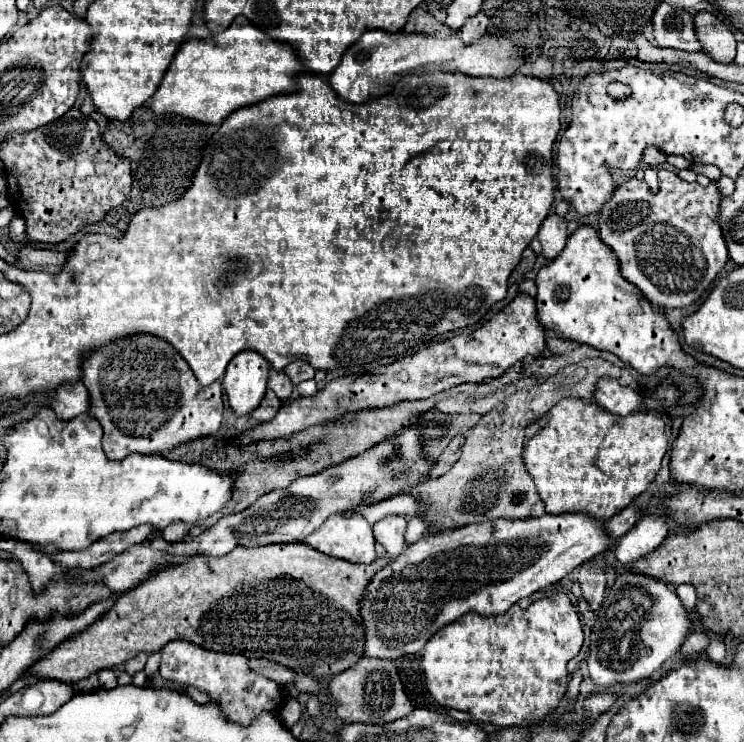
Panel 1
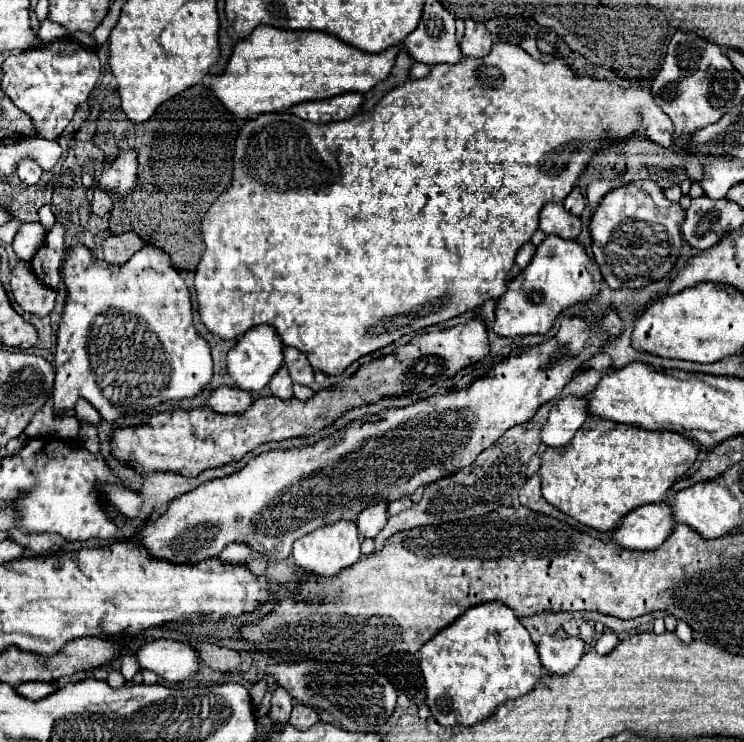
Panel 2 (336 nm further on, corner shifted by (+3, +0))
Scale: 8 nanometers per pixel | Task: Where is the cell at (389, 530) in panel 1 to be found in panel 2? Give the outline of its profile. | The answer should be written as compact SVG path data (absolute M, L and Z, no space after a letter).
M378 503L378 505L372 505L370 509L364 509L358 519L356 519L356 525L358 525L358 531L368 539L368 537L376 537L386 521L388 521L388 509L386 509L386 503Z

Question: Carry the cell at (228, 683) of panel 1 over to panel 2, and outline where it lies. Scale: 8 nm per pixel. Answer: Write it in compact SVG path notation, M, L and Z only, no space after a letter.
M154 639L136 651L142 669L158 673L166 681L184 681L198 673L200 655L182 641Z

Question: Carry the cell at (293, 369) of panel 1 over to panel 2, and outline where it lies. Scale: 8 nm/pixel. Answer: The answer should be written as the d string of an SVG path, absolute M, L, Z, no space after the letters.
M284 347L284 363L290 371L292 383L300 383L300 385L312 385L314 381L314 369L310 367L308 359L304 353L300 353L294 347Z

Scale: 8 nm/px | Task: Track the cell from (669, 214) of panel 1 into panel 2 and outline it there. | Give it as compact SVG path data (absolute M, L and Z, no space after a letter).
M652 179L622 185L606 193L590 219L592 253L604 281L612 289L642 289L652 281L664 279L680 257L684 243L680 227L684 217L682 205L668 201L660 185Z

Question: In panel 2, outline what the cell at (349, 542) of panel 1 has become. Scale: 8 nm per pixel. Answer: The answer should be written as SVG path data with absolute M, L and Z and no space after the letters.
M338 521L334 525L320 527L304 537L300 537L294 543L292 557L298 567L312 571L316 575L336 575L338 571L354 565L360 559L360 539L358 539L358 529L356 523L352 521Z

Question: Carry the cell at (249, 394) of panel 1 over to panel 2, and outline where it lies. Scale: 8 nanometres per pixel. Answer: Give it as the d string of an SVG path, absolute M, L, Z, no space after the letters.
M258 325L250 329L246 335L242 335L242 339L228 351L226 361L228 373L240 389L250 393L262 391L268 385L270 377L282 365L282 341L278 341L278 335L274 333L274 329L270 329L270 325Z

